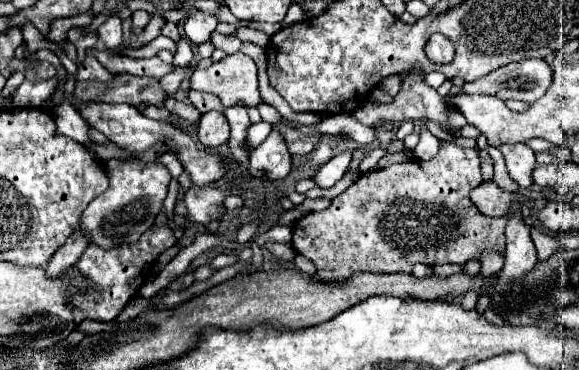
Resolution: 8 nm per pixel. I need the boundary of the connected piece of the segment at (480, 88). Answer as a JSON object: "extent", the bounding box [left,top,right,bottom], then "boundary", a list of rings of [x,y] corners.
{"extent":[463,59,551,103],"boundary":[[[525,59],[519,63],[509,63],[491,71],[475,83],[465,83],[463,93],[493,95],[503,101],[519,99],[533,103],[545,95],[551,85],[551,67],[541,59]]]}

